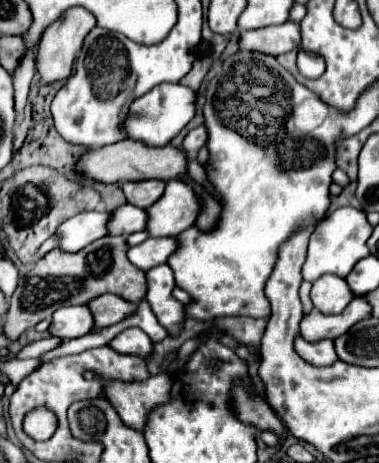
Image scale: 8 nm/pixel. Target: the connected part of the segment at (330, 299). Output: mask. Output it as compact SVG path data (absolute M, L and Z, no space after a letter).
M325 274L313 282L311 300L313 306L323 314L339 314L353 300L353 292L343 278Z

